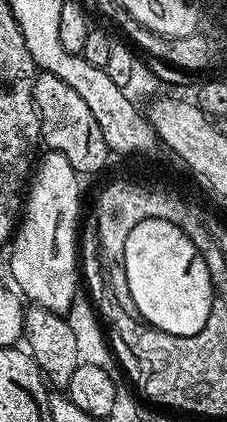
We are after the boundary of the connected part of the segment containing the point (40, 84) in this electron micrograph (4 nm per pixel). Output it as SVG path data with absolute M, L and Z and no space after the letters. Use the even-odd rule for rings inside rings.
M38 74L33 80L33 104L41 116L40 142L48 150L63 153L82 176L104 169L105 162L111 158L109 146L103 141L103 133L99 133L95 117L91 117L91 109L87 109L83 97L79 97L67 81L59 81L54 75Z

